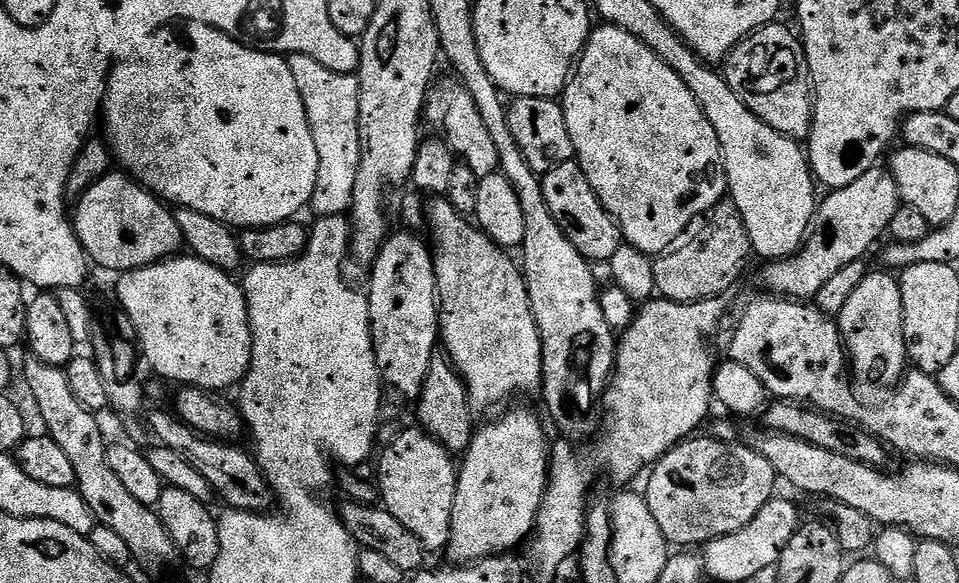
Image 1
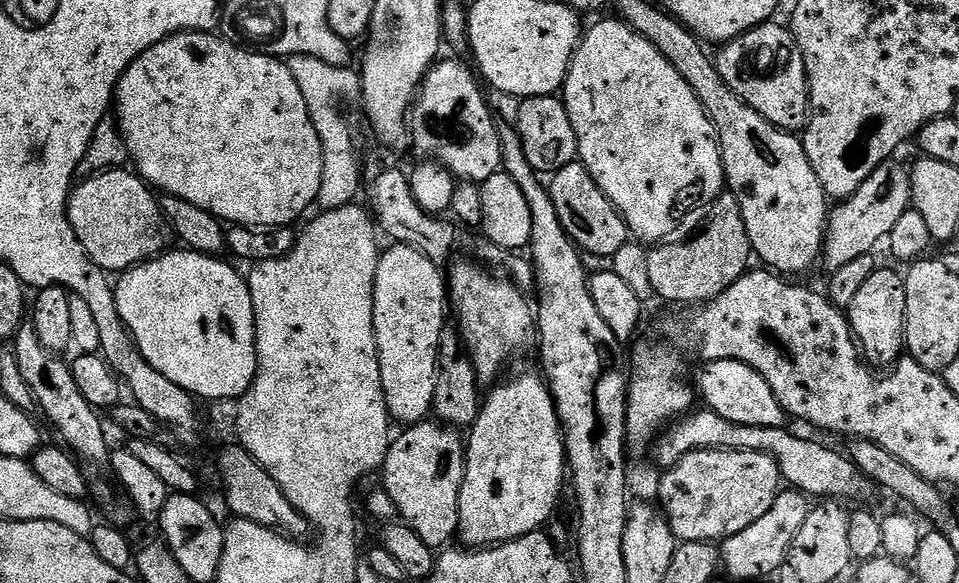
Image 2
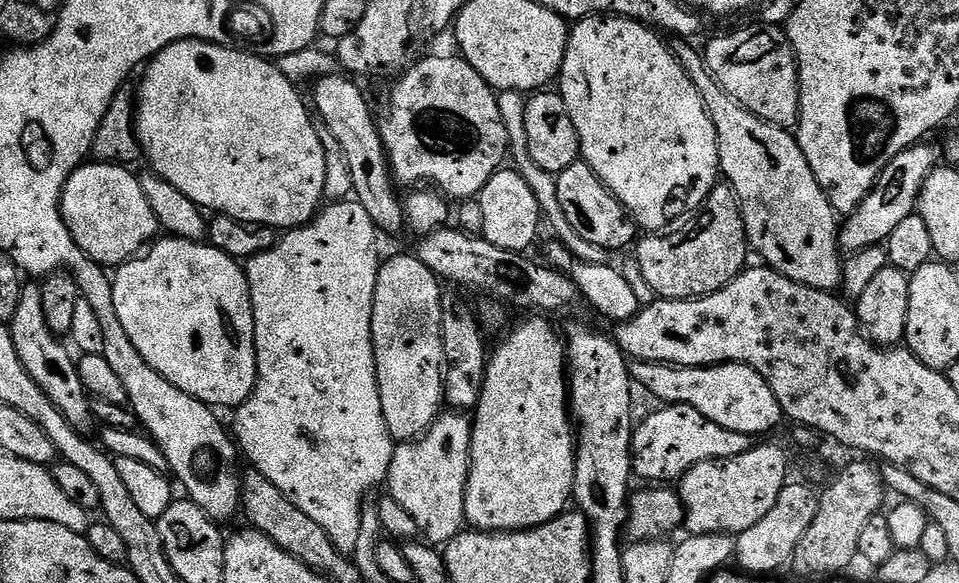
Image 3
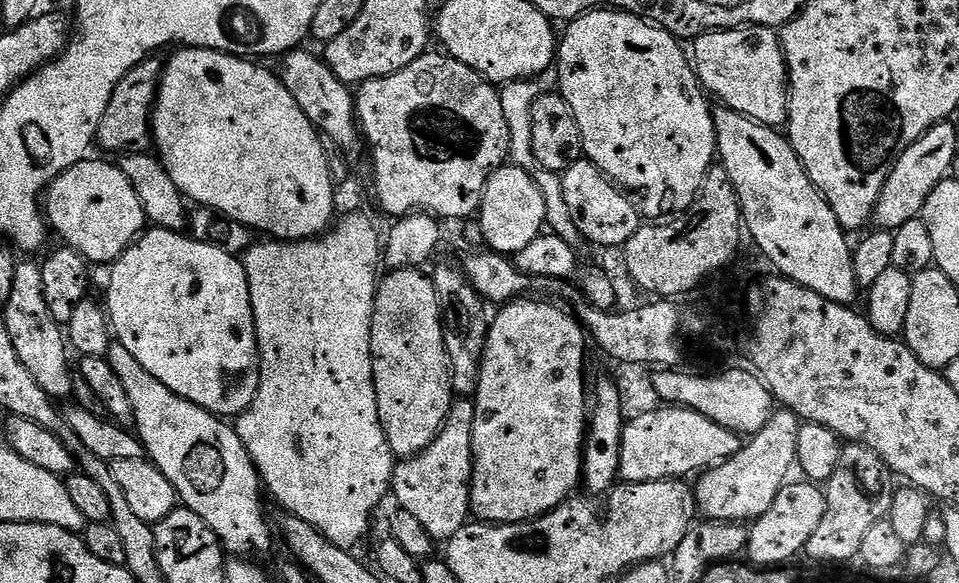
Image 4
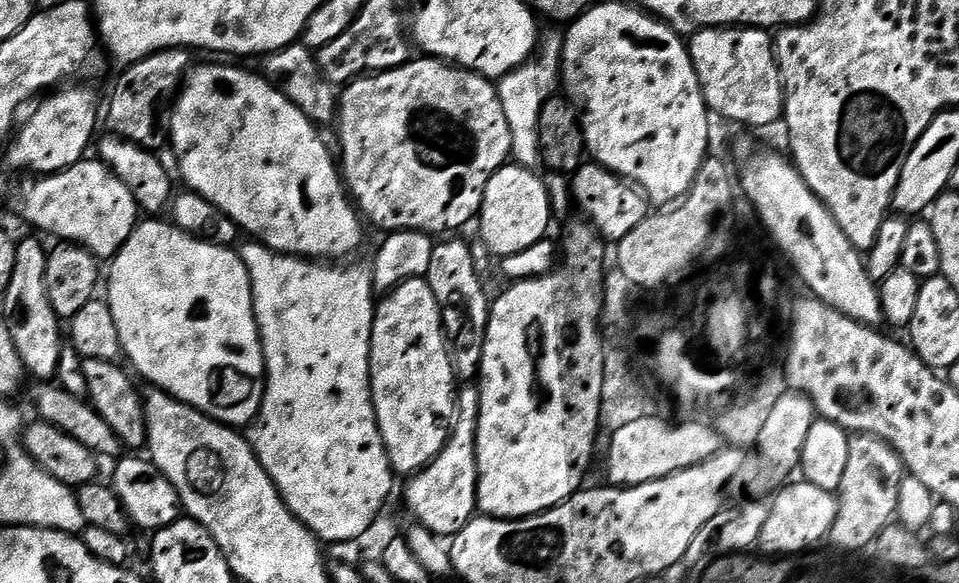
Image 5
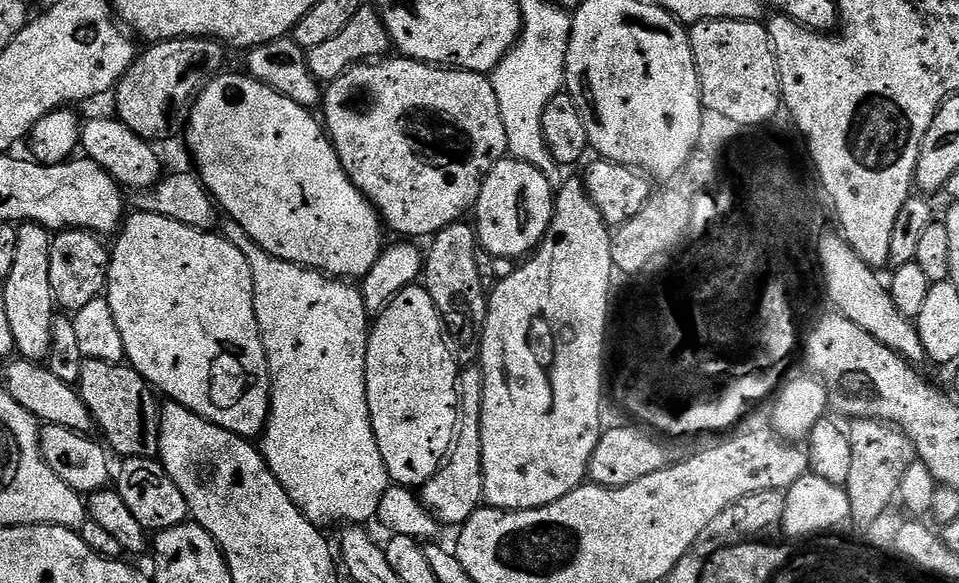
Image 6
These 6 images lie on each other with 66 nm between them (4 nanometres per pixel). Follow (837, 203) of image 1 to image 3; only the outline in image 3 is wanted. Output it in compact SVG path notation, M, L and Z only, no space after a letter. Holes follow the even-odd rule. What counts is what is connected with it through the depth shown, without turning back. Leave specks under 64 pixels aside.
M921 142L914 148L907 148L876 180L876 184L866 194L866 198L839 225L838 235L841 249L851 254L860 252L863 248L869 248L875 244L883 245L890 238L890 233L901 224L905 218L910 218L916 212L916 203L920 197L922 186L926 178L938 166L938 152L928 145L928 142Z

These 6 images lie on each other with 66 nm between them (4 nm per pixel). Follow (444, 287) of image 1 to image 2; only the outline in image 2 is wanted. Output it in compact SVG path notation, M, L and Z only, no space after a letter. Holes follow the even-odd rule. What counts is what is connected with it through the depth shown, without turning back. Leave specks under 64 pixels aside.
M471 259L458 260L446 272L450 308L456 311L455 323L458 325L460 339L472 357L476 376L481 385L492 386L501 379L500 371L507 366L508 359L518 355L531 340L533 343L536 328L534 308L528 305L524 297L527 295L514 287L511 280L493 274L487 267Z

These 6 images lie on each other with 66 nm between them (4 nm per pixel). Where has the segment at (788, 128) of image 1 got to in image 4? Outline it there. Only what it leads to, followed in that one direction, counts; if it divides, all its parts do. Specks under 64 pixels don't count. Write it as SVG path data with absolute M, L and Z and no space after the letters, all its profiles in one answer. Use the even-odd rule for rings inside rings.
M735 28L702 34L691 45L690 56L705 93L716 95L723 107L749 116L767 128L787 125L788 63L784 61L779 35L773 29Z

